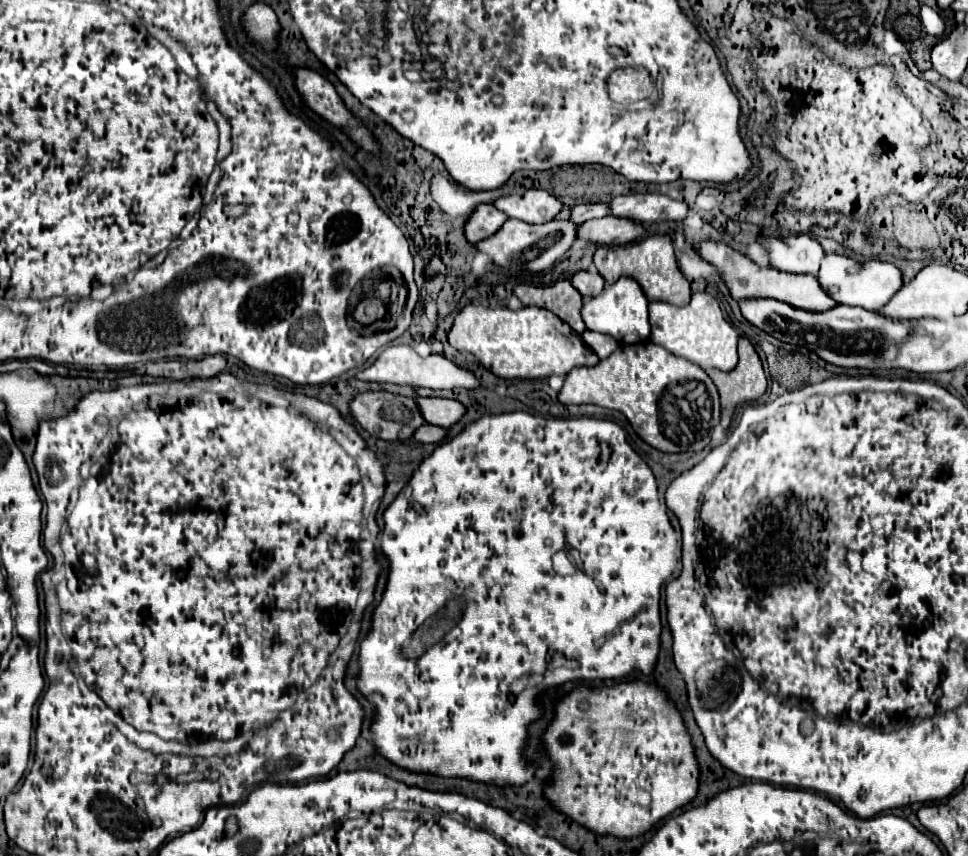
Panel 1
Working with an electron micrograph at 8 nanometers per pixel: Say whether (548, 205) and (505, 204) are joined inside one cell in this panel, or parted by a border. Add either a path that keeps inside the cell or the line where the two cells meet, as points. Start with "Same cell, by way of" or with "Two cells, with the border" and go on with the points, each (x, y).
Same cell, by way of (528, 215)

